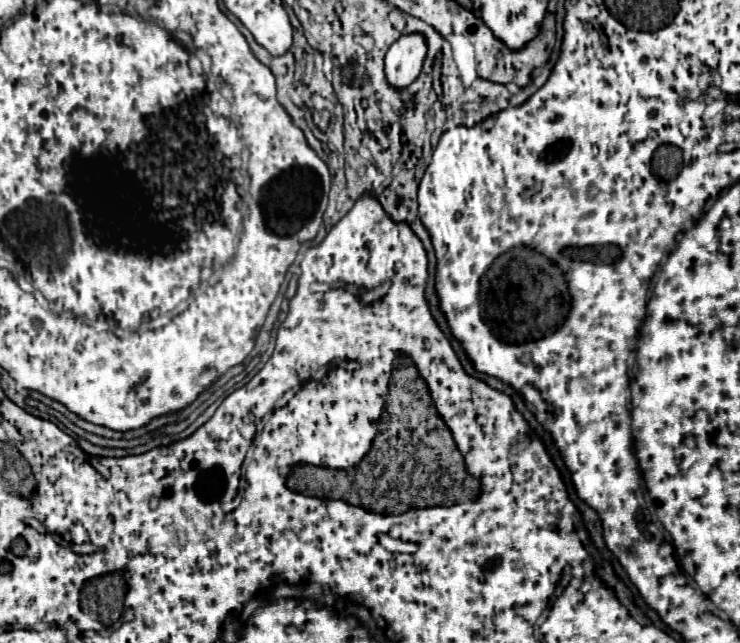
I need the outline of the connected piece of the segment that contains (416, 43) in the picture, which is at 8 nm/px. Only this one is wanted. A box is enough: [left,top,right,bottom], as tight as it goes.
[386,32,428,88]

